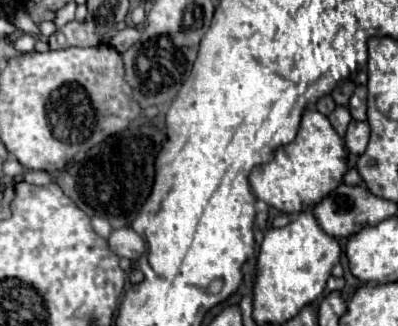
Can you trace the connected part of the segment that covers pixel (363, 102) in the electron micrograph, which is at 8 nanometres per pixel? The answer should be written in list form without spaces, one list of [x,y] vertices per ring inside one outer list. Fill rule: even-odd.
[[[359,85],[349,101],[349,113],[355,121],[365,121],[367,119],[367,87]]]

